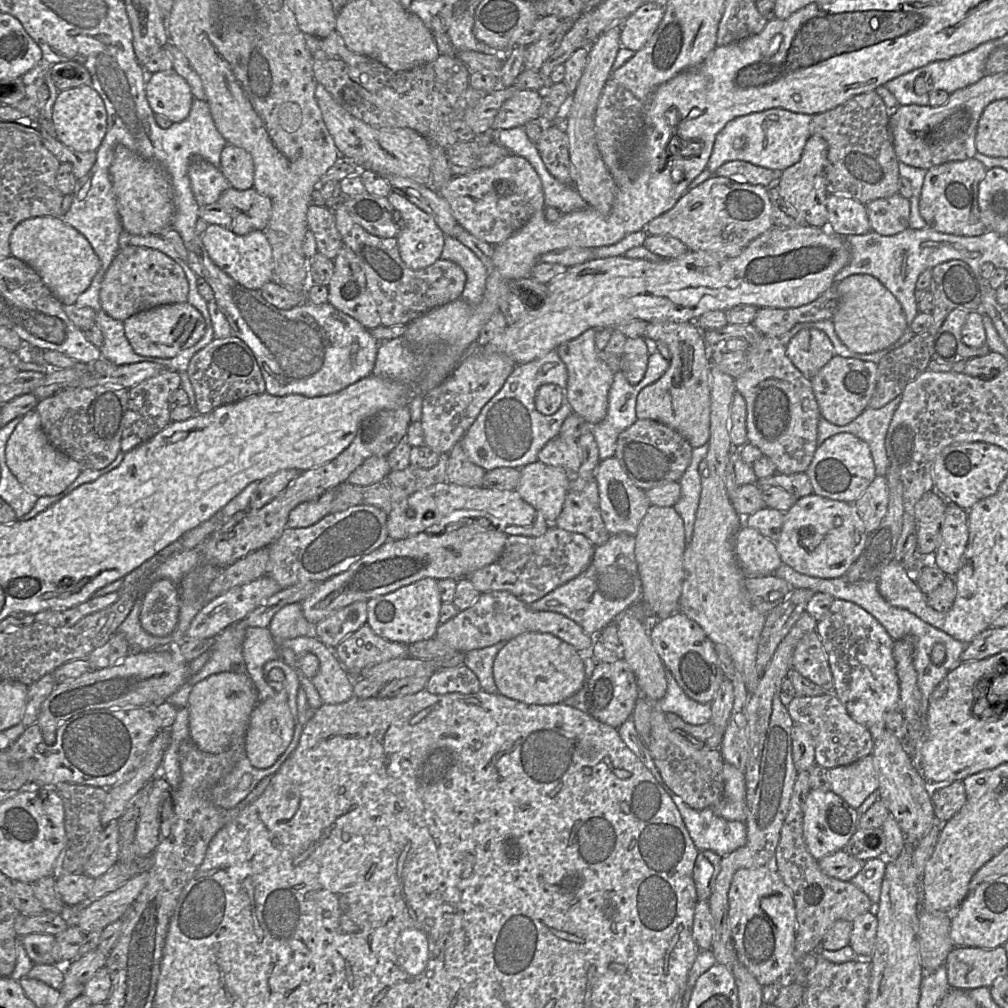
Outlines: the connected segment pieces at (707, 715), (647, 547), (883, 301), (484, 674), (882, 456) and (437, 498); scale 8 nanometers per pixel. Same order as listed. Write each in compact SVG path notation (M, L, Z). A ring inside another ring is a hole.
M665 667L667 690L663 698L658 701L649 701L664 713L675 713L682 720L692 725L702 725L710 721L712 711L708 703L700 703L691 699L678 685L671 672Z
M650 505L635 535L635 556L642 582L642 600L658 620L679 611L686 548L684 522L673 506Z
M854 274L837 283L838 307L832 319L841 342L852 352L875 353L895 343L907 329L903 308L896 297L875 277Z
M501 641L494 646L471 650L465 654L464 664L474 672L479 680L481 689L487 693L498 693L493 678L493 663L507 642Z
M901 395L882 408L868 407L845 426L832 424L821 416L818 422L817 447L835 434L851 433L869 445L876 474L886 476L890 468L890 460L885 446L886 435L900 401Z
M445 482L429 486L421 489L407 499L400 502L397 507L387 516L387 532L388 538L393 540L404 539L414 536L420 532L425 531L432 525L439 524L443 519L459 516L460 512L470 512L474 516L482 516L488 519L496 528L503 533L509 535L522 535L527 537L538 537L543 535L553 523L548 523L545 517L536 510L533 506L527 503L516 490L492 490L484 487L467 487L459 486L453 483Z

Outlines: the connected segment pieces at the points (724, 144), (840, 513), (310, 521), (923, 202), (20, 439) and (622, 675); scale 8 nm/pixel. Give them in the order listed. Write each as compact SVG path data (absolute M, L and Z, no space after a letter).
M771 108L743 115L729 121L716 135L707 170L714 172L724 163L742 160L774 171L783 171L796 164L810 137L813 115Z
M813 492L798 498L785 513L776 547L782 562L796 571L813 577L838 578L859 558L868 535L854 504L825 498Z
M337 488L326 491L319 499L303 502L289 514L287 528L304 528L311 526L330 514Z
M974 157L928 169L919 200L919 212L927 227L940 233L967 237L988 232L980 218L978 207L978 185L986 171L987 168Z
M36 409L22 416L9 437L5 457L7 466L22 486L38 497L62 493L82 470L76 461L50 443L41 427L40 416Z
M621 657L614 662L597 662L588 681L586 692L587 713L598 721L613 728L619 728L631 717L639 688L636 677L628 663Z

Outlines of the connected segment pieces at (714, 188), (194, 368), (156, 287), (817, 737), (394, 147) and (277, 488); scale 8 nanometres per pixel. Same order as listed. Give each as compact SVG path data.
M712 175L687 192L667 212L646 226L648 235L669 235L683 242L689 250L707 251L727 257L738 256L755 238L774 226L768 189L742 179Z
M239 338L213 339L190 360L186 373L195 396L195 411L207 414L214 409L265 392L265 382L256 358Z
M126 245L119 249L101 283L99 301L101 308L115 320L125 321L130 316L162 305L187 301L189 284L183 269L166 254L151 248Z
M785 677L781 682L781 691L793 697L786 706L795 724L802 726L811 736L815 750L815 764L831 769L851 764L873 749L873 737L870 731L856 722L847 712L845 706L832 692L819 696L795 696L791 680Z
M318 83L315 88L315 98L327 130L345 162L353 163L358 169L371 170L381 176L395 175L420 184L430 184L430 145L419 133L409 128L372 127L348 113L324 86Z
M280 470L261 481L253 492L248 509L260 509L283 492L303 471Z

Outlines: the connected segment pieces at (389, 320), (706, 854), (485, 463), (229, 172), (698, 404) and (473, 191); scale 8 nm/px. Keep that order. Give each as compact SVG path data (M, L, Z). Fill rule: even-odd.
M343 201L333 213L343 245L353 251L365 274L367 289L376 303L381 325L407 325L429 310L460 298L466 275L458 264L440 258L426 268L411 270L400 257L395 237L379 238L368 233L351 218Z
M712 850L699 851L694 866L694 882L699 901L706 901L710 897L720 871L721 859Z
M552 350L545 356L525 364L516 365L506 379L503 387L484 405L478 417L466 431L460 440L467 458L485 471L495 468L510 467L520 469L528 464L538 461L539 451L548 441L558 436L564 420L572 413L571 405L564 396L561 407L552 415L543 415L535 406L535 395L540 386L544 384L556 384L563 390L568 382L568 371L556 350ZM484 449L486 456L481 458L478 450Z
M227 144L220 155L220 170L232 188L247 190L253 187L254 162L245 149Z
M663 321L647 324L644 338L651 338L667 346L671 353L670 365L656 382L639 392L635 407L637 419L650 419L669 426L680 433L692 448L698 448L708 443L710 437L710 351L702 333L703 331L695 322Z
M512 154L491 167L453 177L438 192L450 205L459 225L493 246L508 239L537 211L545 208L538 174L525 158Z

